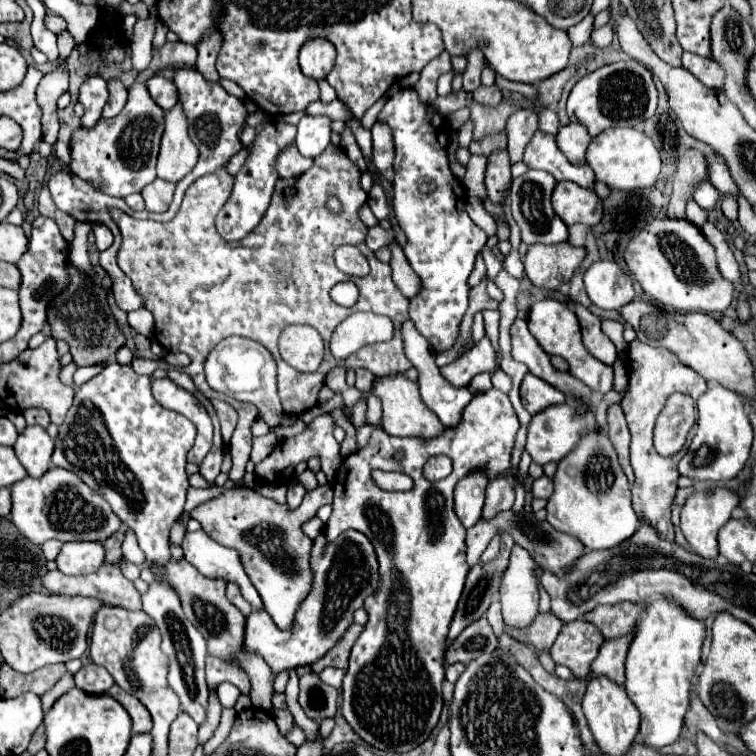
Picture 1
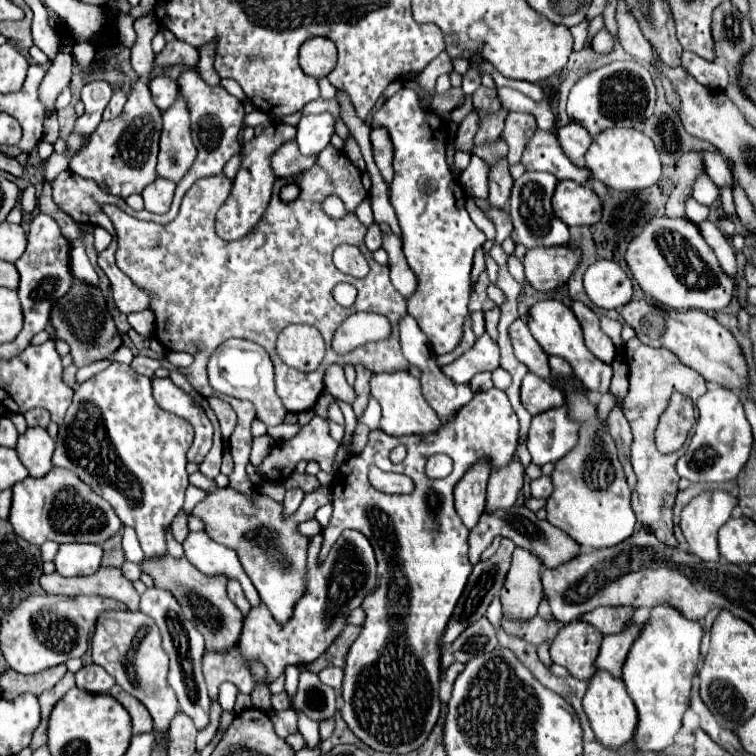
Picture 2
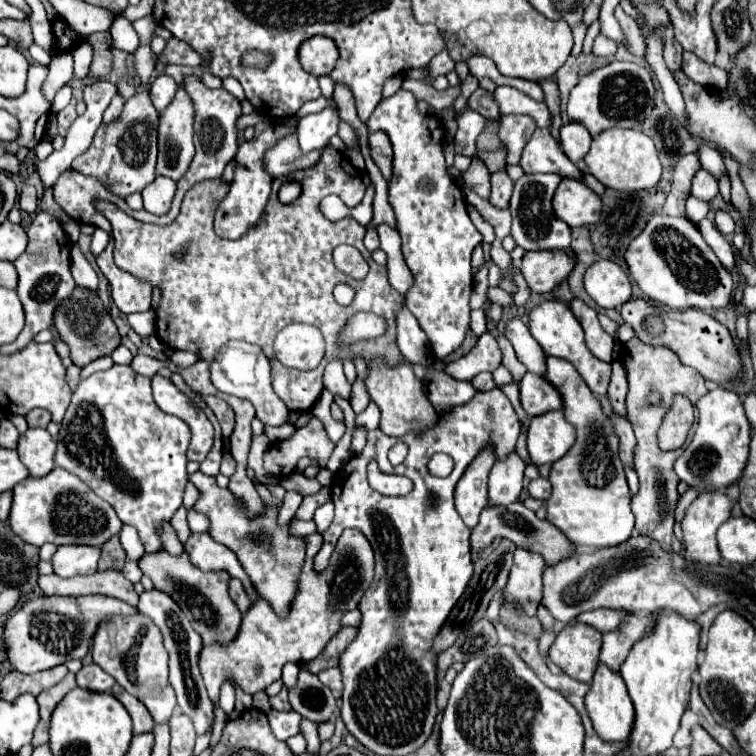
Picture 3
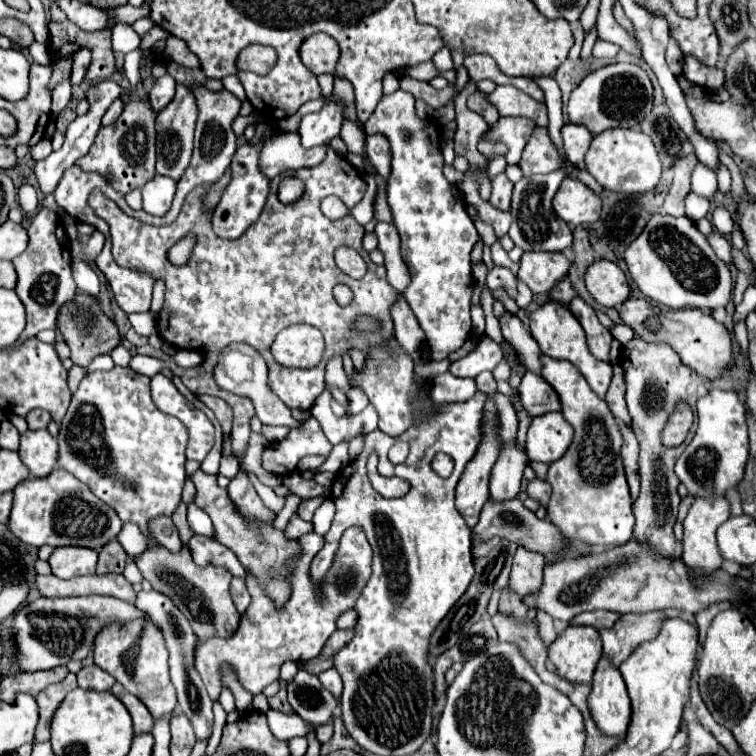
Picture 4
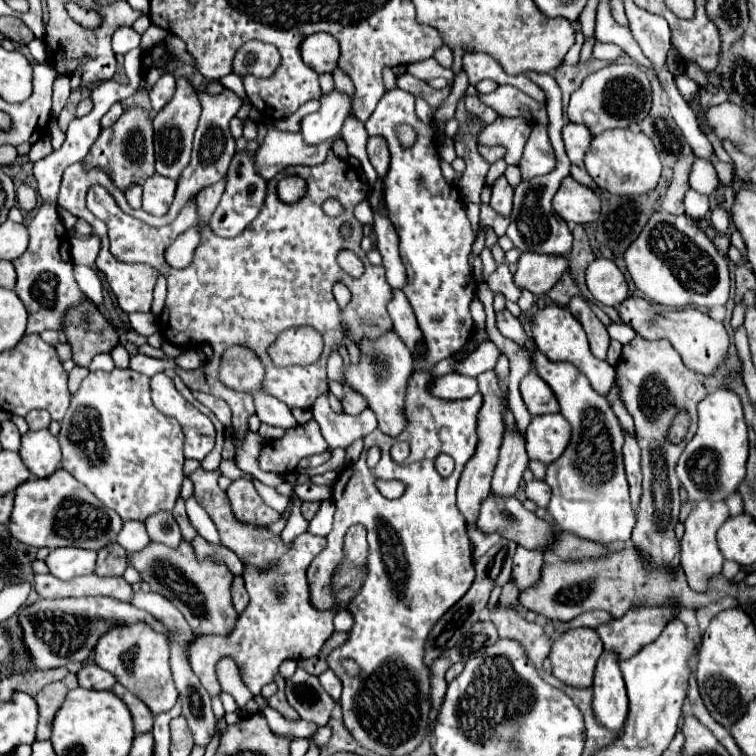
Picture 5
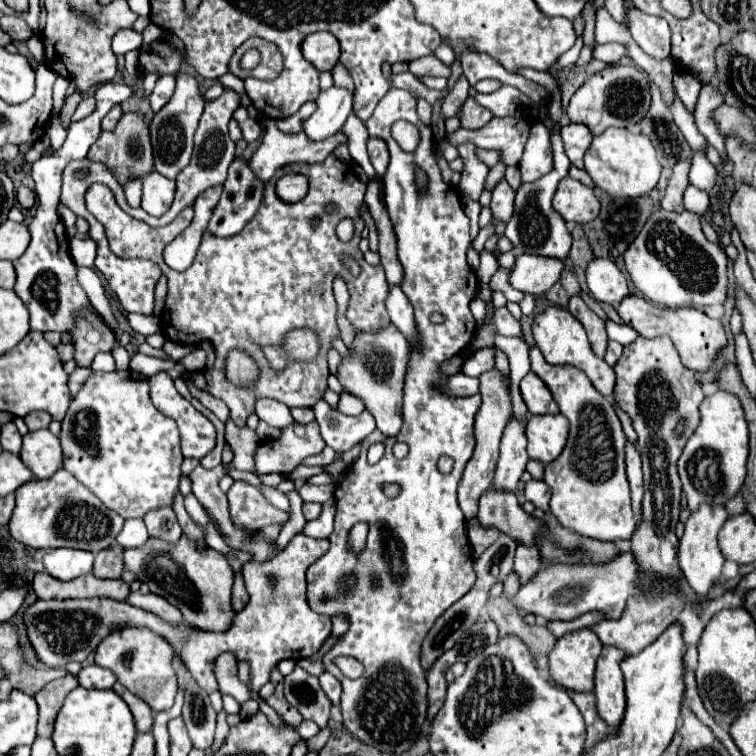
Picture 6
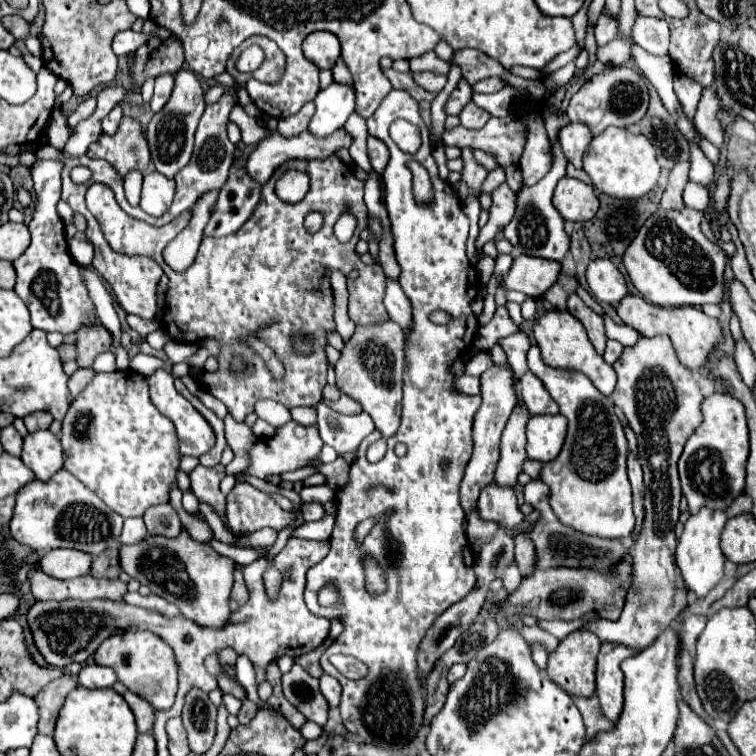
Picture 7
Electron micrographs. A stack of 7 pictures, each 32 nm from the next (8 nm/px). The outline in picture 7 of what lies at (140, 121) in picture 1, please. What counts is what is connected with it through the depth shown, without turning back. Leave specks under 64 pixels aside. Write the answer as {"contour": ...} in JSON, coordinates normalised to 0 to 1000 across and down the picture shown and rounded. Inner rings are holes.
{"contour":[[[172,153],[161,156],[153,177],[135,177],[122,196],[116,196],[116,206],[124,212],[140,212],[161,238],[169,233],[169,228],[190,228],[198,220],[193,175],[188,164]]]}

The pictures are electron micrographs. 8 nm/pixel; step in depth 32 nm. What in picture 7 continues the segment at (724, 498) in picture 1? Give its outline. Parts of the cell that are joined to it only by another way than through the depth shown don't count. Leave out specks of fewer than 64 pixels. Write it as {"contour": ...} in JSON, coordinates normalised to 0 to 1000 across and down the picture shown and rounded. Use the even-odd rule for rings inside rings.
{"contour":[[[929,669],[926,677],[910,685],[910,690],[905,693],[905,706],[897,714],[894,746],[902,754],[910,780],[915,780],[923,791],[931,791],[955,765],[955,751],[958,751],[960,738],[952,728],[952,704],[958,698],[960,685],[963,683],[958,675],[942,675],[942,672]]]}

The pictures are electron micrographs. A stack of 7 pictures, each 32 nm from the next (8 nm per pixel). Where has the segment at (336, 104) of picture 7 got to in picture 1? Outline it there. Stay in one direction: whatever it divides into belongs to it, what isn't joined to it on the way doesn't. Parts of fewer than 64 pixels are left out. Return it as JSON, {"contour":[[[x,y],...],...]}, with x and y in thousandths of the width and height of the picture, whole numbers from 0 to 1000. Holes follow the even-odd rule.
{"contour":[[[402,153],[394,164],[392,196],[405,209],[423,206],[437,190],[437,156],[431,153]]]}

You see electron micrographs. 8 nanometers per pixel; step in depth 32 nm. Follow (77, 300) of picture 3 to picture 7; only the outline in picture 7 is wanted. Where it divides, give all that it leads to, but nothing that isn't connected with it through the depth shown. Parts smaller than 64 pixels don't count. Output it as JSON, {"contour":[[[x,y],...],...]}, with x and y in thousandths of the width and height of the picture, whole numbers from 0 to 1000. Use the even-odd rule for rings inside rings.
{"contour":[[[108,429],[101,439],[101,479],[106,487],[119,487],[124,474],[132,466],[143,466],[148,460],[148,442],[132,429]]]}

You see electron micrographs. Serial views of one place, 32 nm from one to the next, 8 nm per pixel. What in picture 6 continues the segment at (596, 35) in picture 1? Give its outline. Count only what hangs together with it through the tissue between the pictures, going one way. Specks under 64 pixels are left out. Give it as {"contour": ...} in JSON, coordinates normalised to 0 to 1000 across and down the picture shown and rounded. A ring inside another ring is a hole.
{"contour":[[[788,58],[786,61],[786,77],[802,82],[802,85],[815,85],[823,74],[828,74],[828,63],[820,58]]]}

